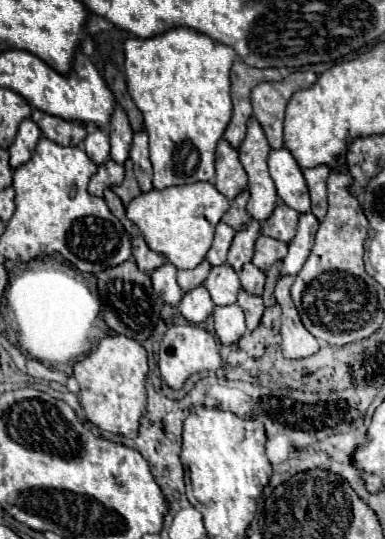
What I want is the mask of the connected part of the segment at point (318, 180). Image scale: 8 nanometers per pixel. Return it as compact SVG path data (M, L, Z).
M318 165L312 169L304 169L304 179L310 191L310 199L312 199L312 213L318 221L324 219L326 215L326 181L328 181L328 167L326 165Z

